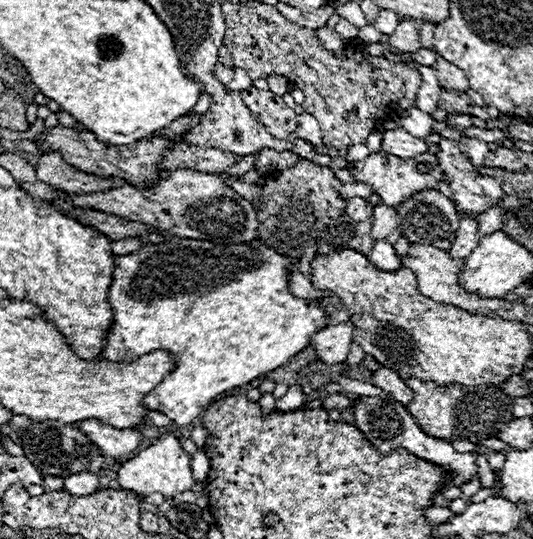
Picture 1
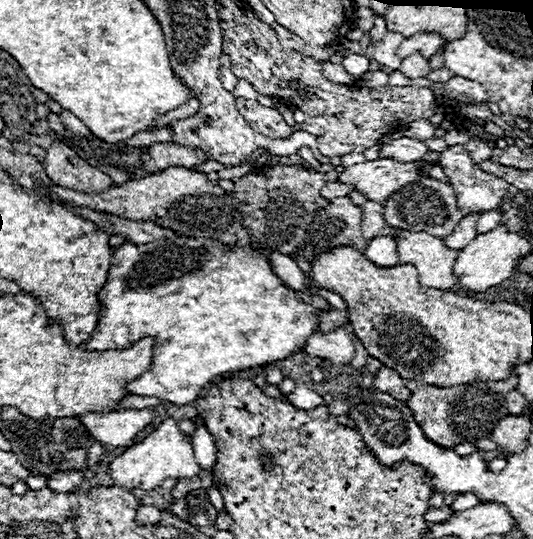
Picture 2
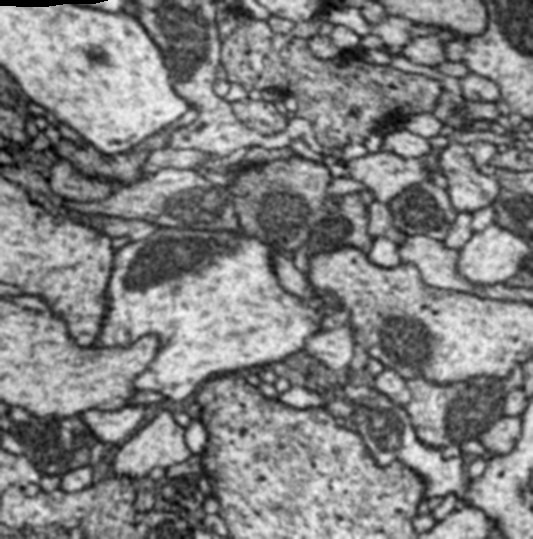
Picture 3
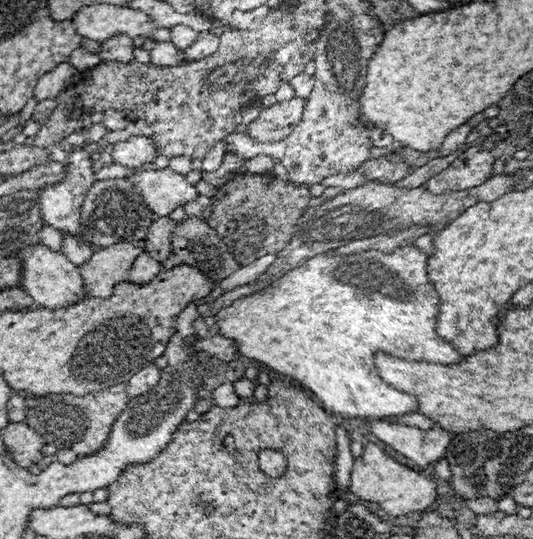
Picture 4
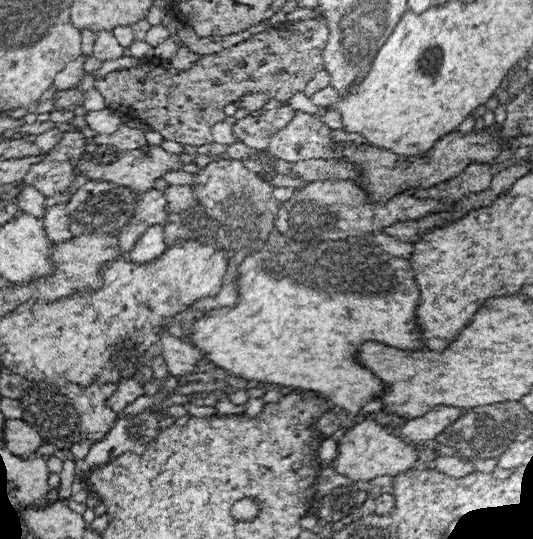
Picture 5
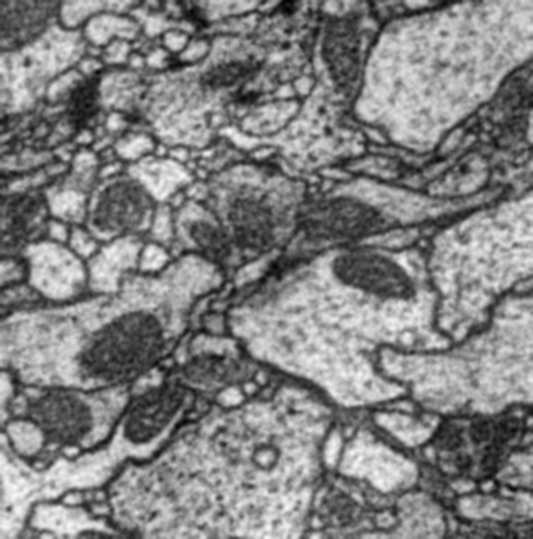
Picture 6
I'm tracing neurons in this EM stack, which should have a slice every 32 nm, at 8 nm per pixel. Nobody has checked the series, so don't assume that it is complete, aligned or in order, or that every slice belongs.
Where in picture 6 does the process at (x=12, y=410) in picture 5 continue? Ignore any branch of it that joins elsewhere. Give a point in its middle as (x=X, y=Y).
(x=19, y=406)

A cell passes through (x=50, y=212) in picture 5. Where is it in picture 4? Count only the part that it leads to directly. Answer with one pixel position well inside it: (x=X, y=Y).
(x=78, y=253)

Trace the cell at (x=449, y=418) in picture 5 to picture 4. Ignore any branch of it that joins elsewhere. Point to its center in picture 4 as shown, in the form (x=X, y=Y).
(x=421, y=447)

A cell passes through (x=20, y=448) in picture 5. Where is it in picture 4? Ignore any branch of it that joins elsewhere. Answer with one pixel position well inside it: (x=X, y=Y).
(x=25, y=446)

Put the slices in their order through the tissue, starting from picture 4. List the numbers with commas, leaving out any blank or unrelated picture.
4, 6, 2, 3, 1, 5

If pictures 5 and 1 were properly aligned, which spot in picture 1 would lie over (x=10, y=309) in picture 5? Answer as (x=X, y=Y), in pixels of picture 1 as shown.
(x=506, y=317)

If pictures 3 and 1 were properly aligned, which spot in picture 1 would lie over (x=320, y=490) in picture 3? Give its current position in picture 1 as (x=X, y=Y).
(x=309, y=490)

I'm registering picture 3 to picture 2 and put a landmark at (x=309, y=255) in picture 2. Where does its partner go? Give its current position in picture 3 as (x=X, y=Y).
(x=310, y=257)

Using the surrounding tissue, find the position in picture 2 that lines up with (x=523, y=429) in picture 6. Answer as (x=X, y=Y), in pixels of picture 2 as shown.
(x=1, y=430)

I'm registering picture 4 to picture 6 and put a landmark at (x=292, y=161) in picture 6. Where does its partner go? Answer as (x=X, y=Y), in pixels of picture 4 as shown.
(x=293, y=171)

